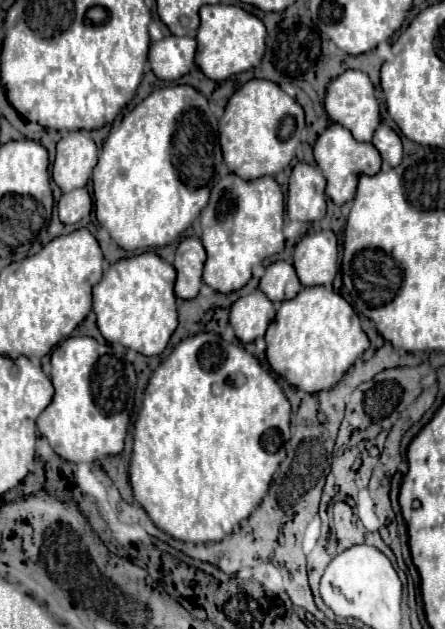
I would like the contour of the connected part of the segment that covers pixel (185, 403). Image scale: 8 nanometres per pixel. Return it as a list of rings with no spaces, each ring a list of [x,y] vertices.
[[[198,333],[184,341],[180,341],[174,351],[164,359],[158,369],[152,373],[146,389],[144,389],[144,401],[138,415],[138,421],[133,431],[133,452],[130,461],[130,485],[134,491],[134,499],[144,507],[144,511],[150,515],[154,525],[168,533],[174,539],[186,541],[186,543],[208,543],[208,541],[222,541],[232,529],[246,519],[262,501],[266,495],[272,475],[278,469],[280,461],[284,459],[284,443],[290,439],[290,403],[282,393],[282,387],[276,383],[276,379],[264,371],[254,355],[250,355],[244,347],[226,343],[216,333]]]

